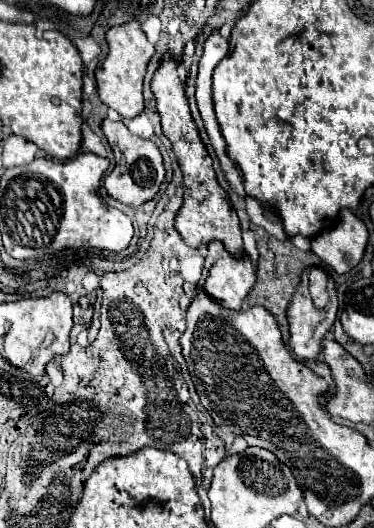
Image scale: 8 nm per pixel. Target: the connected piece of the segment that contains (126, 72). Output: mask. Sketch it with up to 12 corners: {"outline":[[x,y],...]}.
{"outline":[[141,25],[107,31],[95,69],[99,99],[121,117],[143,111],[143,77],[155,47]]}

